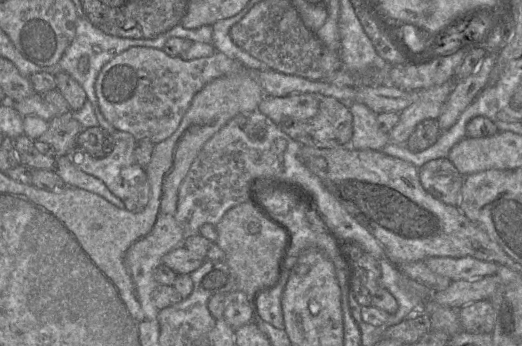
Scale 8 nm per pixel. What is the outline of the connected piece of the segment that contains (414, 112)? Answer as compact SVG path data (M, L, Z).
M454 80L420 90L418 99L399 113L399 121L390 133L390 142L405 145L420 122L439 118L453 86Z

